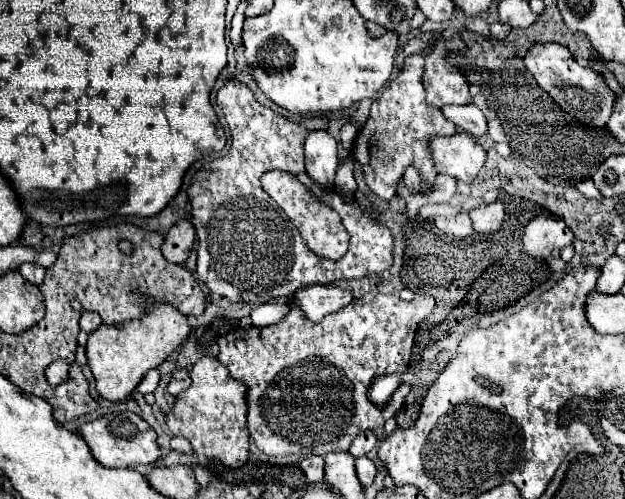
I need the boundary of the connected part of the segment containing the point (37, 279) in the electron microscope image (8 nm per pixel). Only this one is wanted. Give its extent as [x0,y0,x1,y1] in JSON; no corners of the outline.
[20,263,44,285]

